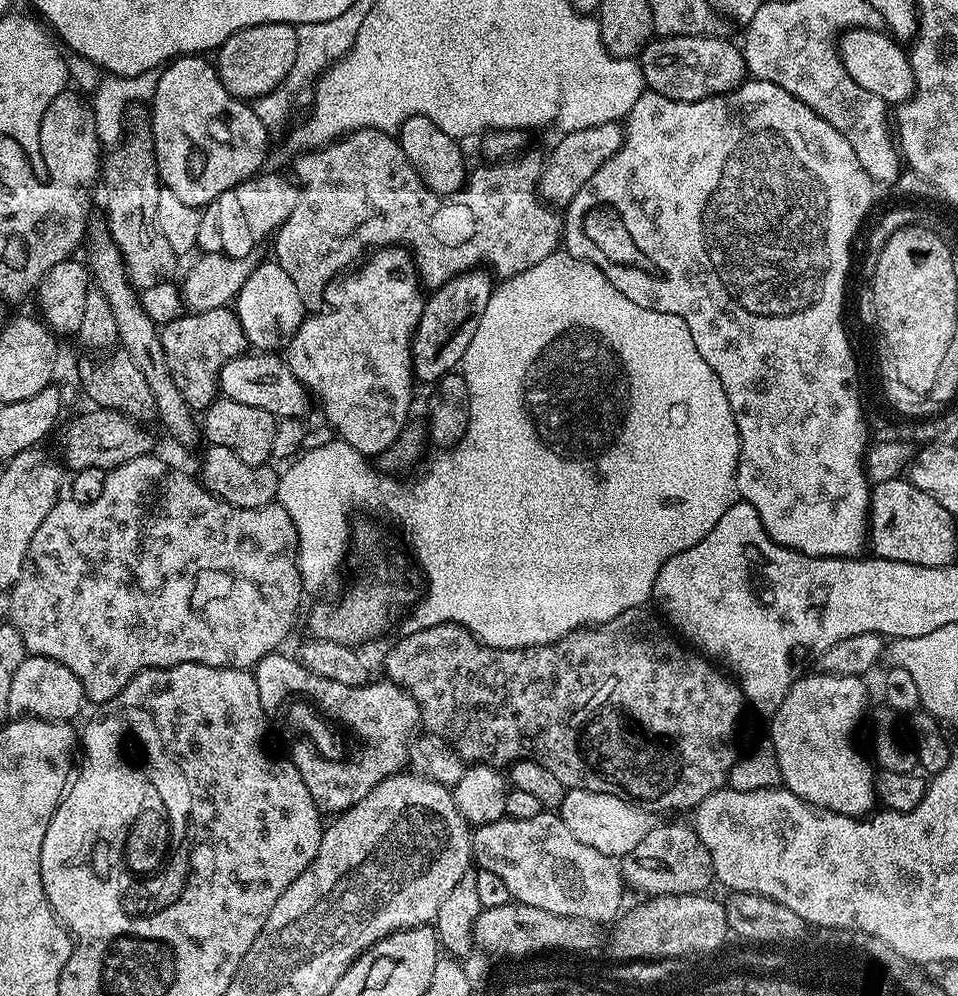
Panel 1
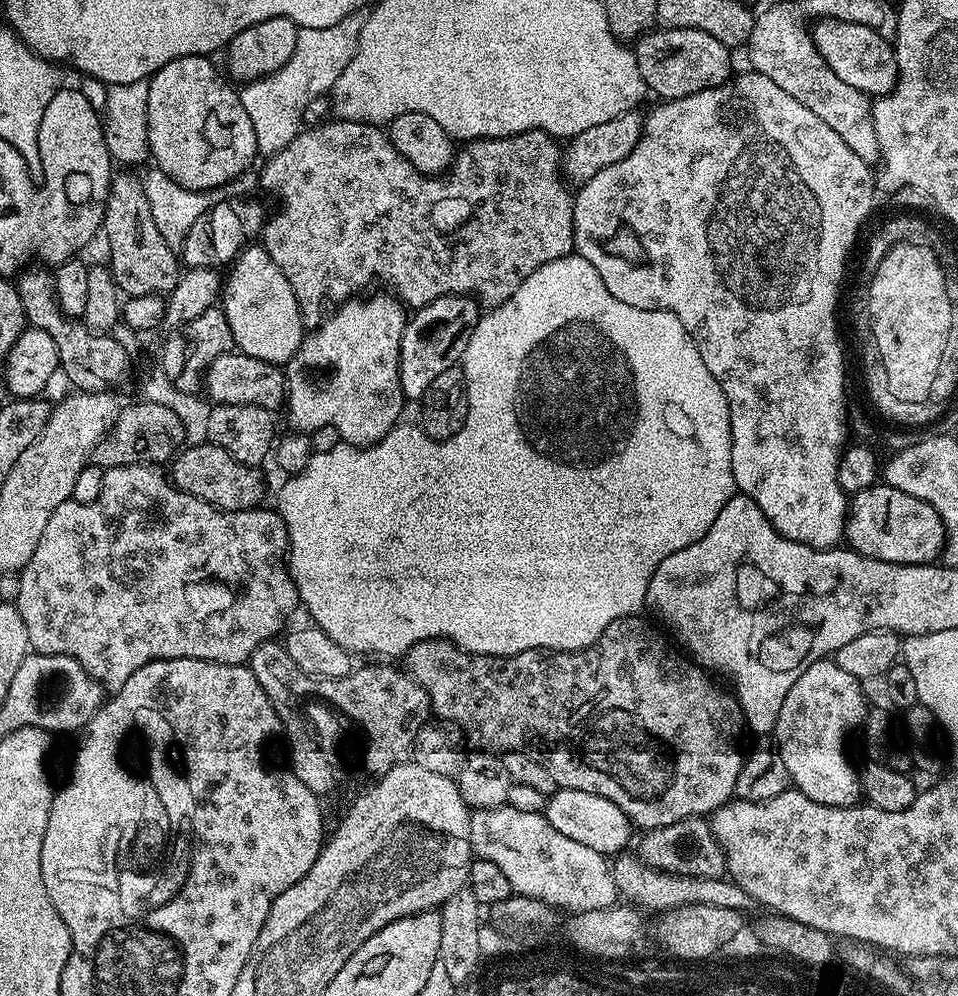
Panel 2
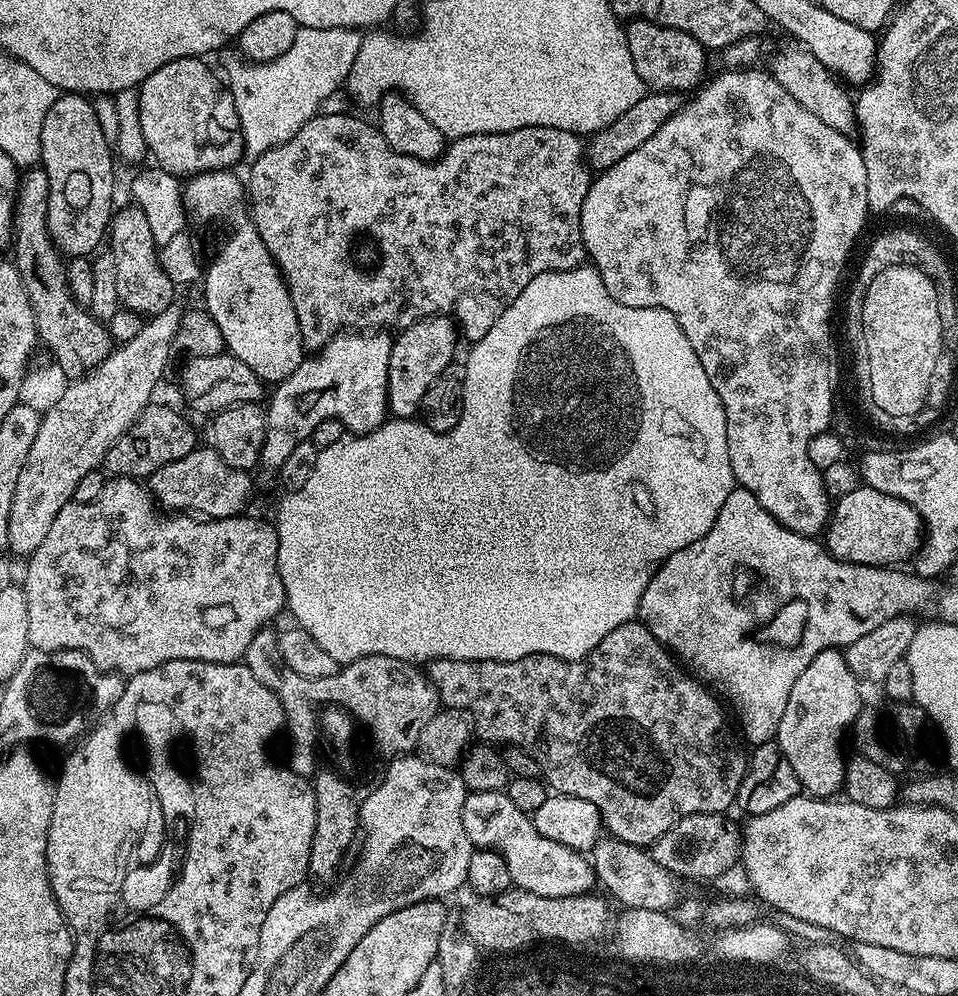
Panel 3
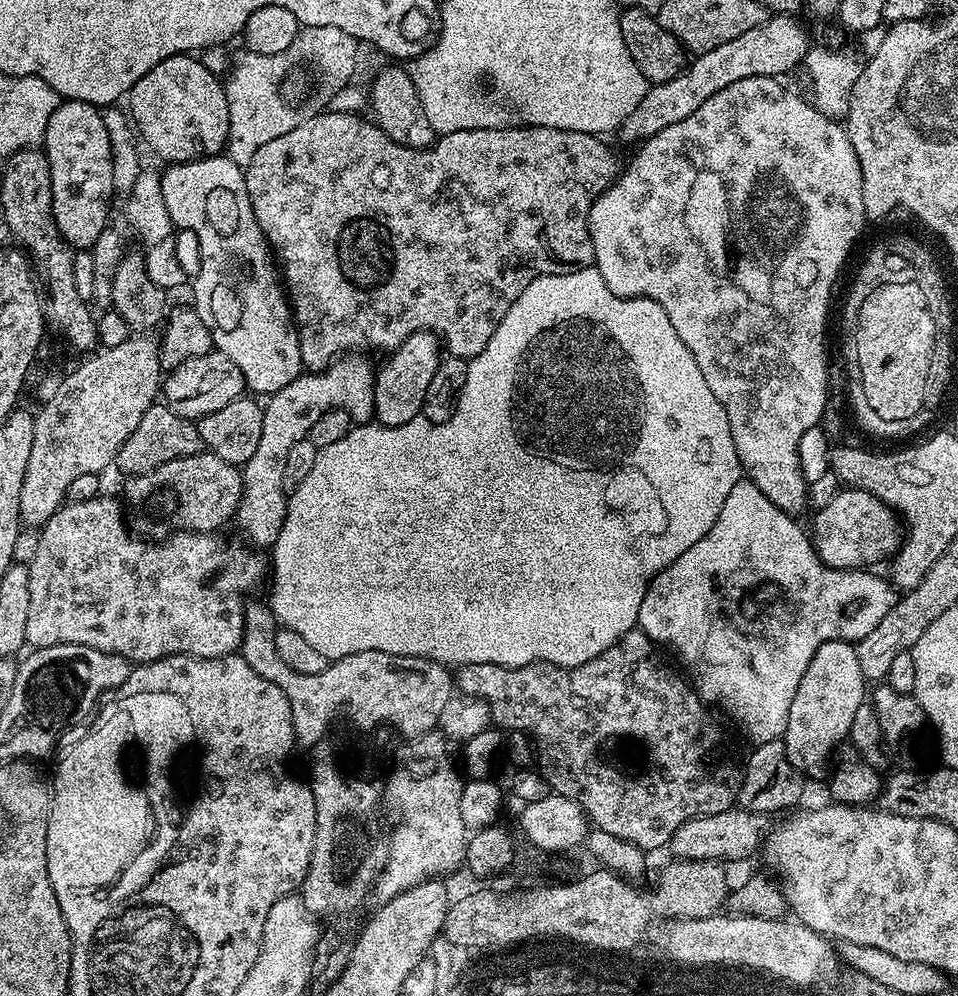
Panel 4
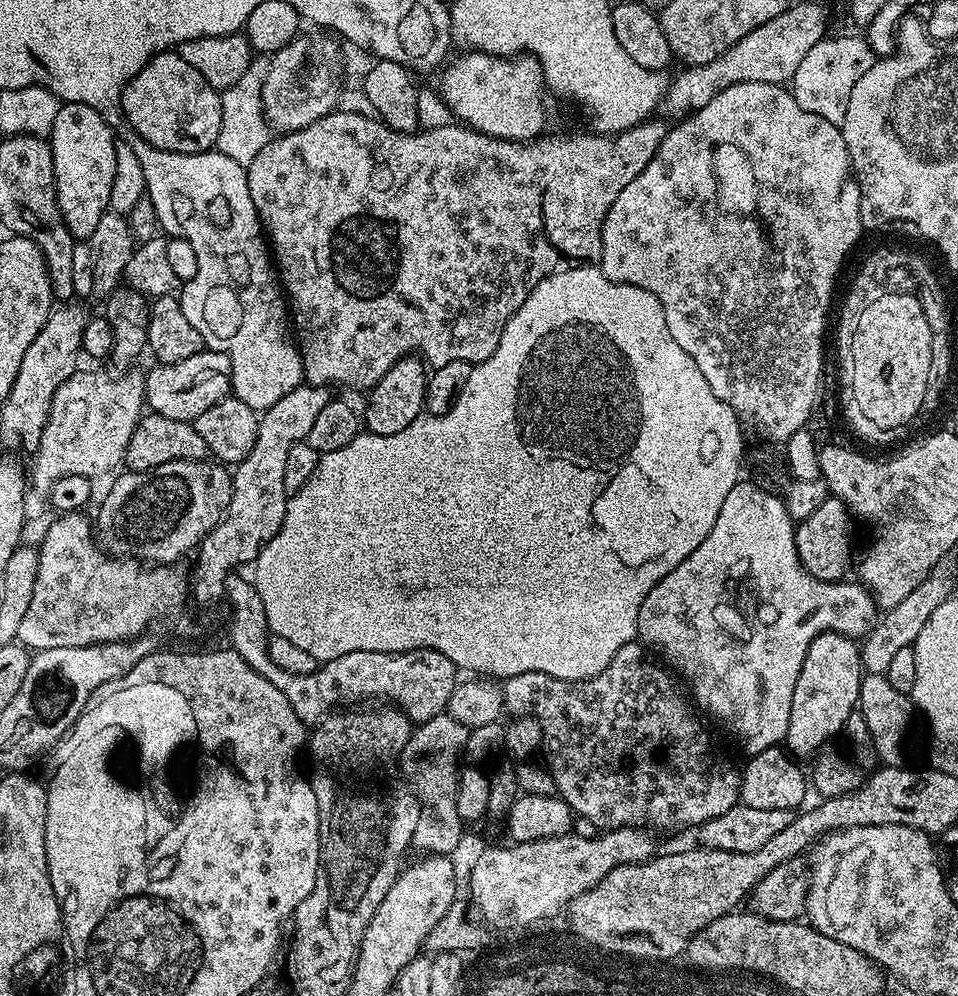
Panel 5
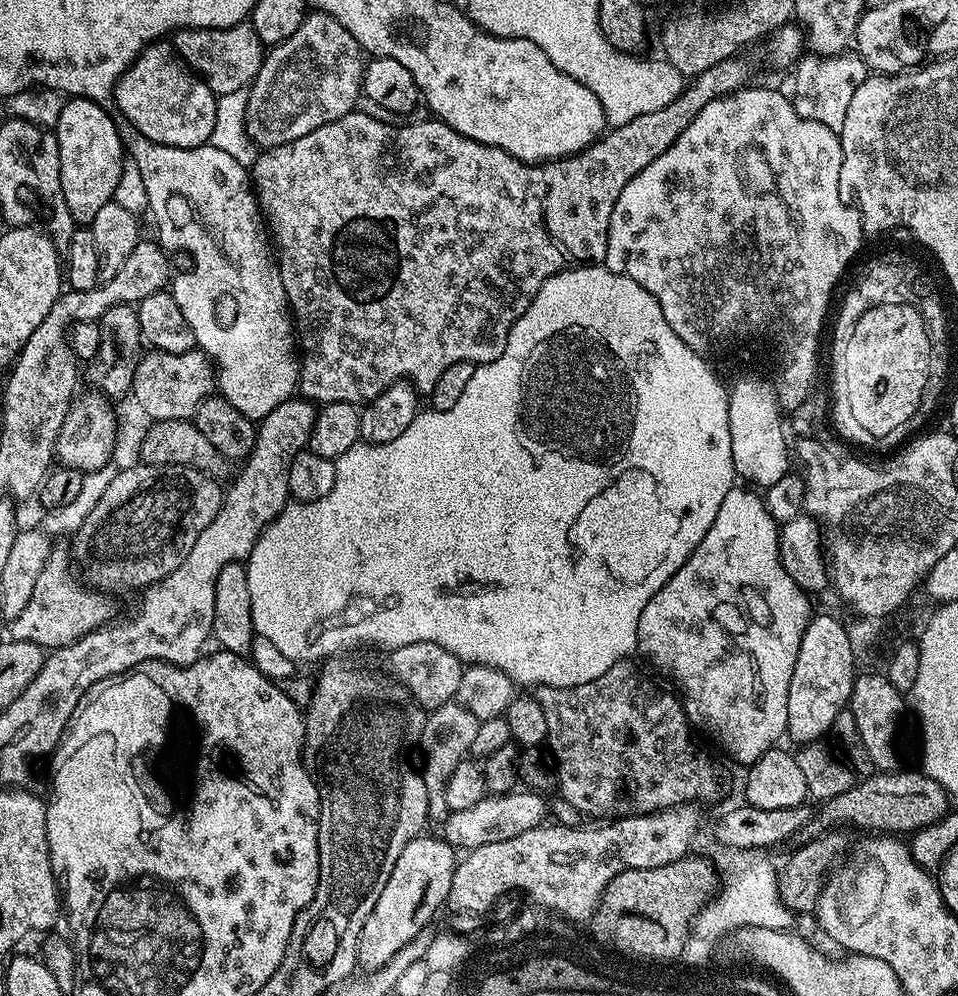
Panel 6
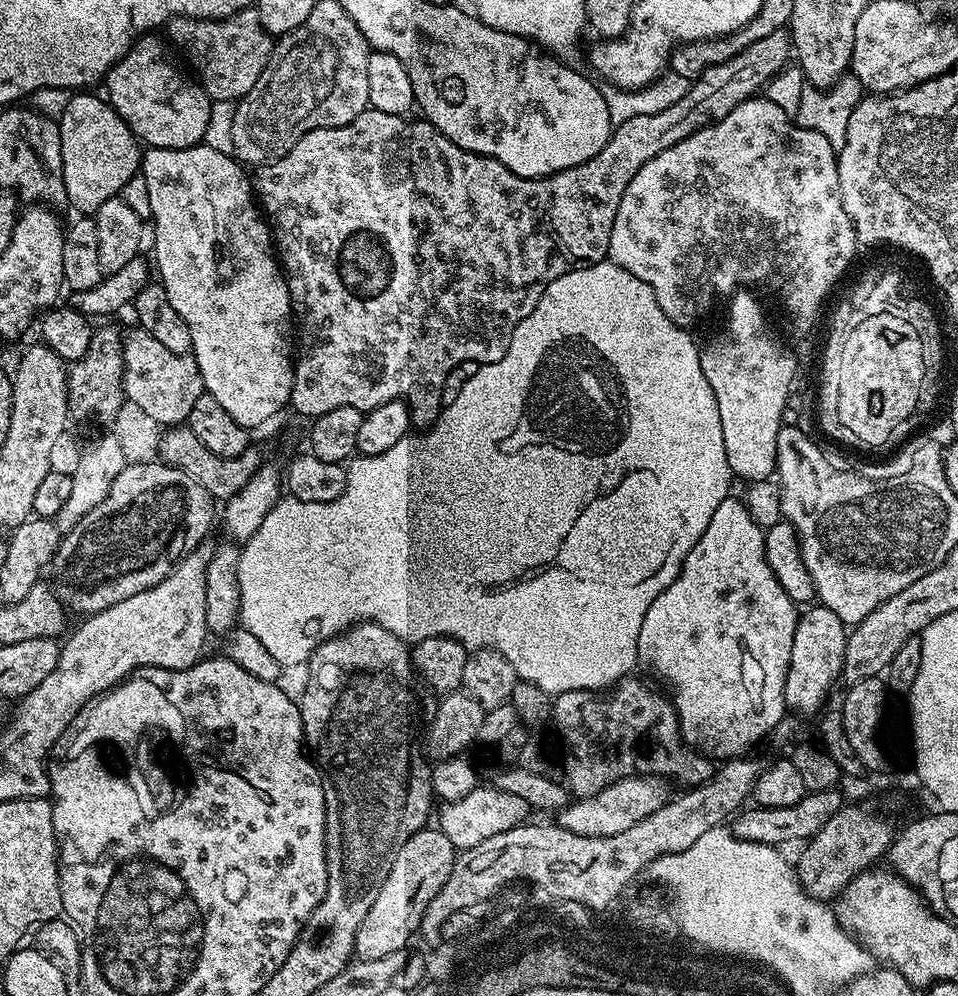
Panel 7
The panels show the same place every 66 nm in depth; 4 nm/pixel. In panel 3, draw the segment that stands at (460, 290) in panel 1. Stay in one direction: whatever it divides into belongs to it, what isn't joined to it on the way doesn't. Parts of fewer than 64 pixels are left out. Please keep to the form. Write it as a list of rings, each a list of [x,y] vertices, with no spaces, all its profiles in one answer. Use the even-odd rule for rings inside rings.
[[[427,316],[403,329],[393,339],[390,350],[390,370],[386,378],[388,410],[396,418],[412,418],[420,411],[422,394],[430,390],[434,378],[457,359],[458,325],[450,316]]]

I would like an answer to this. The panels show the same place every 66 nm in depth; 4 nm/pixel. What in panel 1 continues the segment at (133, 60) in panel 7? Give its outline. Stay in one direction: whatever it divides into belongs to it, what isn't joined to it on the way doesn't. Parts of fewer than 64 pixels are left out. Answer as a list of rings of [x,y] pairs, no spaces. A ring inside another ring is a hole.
[[[189,54],[171,61],[160,72],[157,90],[150,101],[150,108],[152,108],[152,132],[150,131],[150,139],[152,142],[152,151],[156,153],[156,171],[160,174],[161,185],[167,191],[168,188],[172,191],[171,199],[173,201],[182,203],[188,208],[203,209],[204,205],[211,202],[214,198],[218,198],[224,191],[230,190],[237,184],[251,179],[265,167],[263,166],[264,155],[268,152],[268,135],[270,135],[270,129],[263,124],[261,118],[258,118],[258,114],[251,103],[239,100],[237,96],[231,96],[226,90],[226,86],[222,86],[220,76],[216,72],[211,59],[205,58],[200,54]]]

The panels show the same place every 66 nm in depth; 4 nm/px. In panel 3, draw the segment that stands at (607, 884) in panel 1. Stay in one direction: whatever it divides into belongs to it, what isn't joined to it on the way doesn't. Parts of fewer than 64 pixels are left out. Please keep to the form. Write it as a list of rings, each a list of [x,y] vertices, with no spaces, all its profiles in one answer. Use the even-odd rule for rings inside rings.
[[[507,791],[469,792],[462,806],[462,827],[473,849],[489,848],[506,858],[510,878],[517,888],[548,898],[566,898],[591,893],[597,887],[591,859],[570,846],[562,846],[562,842],[538,834],[531,815],[518,810],[518,806],[510,802]]]

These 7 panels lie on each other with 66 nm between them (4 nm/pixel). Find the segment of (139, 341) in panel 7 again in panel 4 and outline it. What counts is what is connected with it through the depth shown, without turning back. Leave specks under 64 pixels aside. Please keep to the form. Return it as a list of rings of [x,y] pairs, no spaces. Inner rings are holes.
[[[211,351],[201,356],[188,356],[162,380],[162,400],[174,414],[190,421],[201,420],[206,414],[214,414],[214,410],[222,410],[226,402],[234,402],[245,395],[246,385],[244,372],[230,362],[228,356],[221,352]]]

